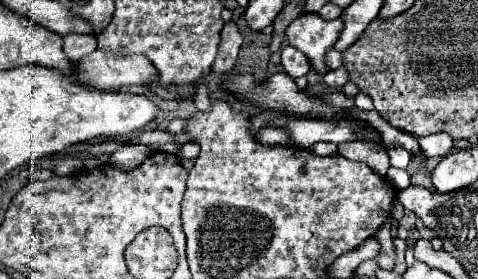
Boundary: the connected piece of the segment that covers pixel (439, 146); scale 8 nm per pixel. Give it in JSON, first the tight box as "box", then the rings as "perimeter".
{"box":[419,132,453,158],"perimeter":[[[437,132],[437,134],[431,134],[431,136],[419,138],[419,146],[429,158],[447,156],[451,152],[451,148],[453,148],[453,138],[449,134]]]}

